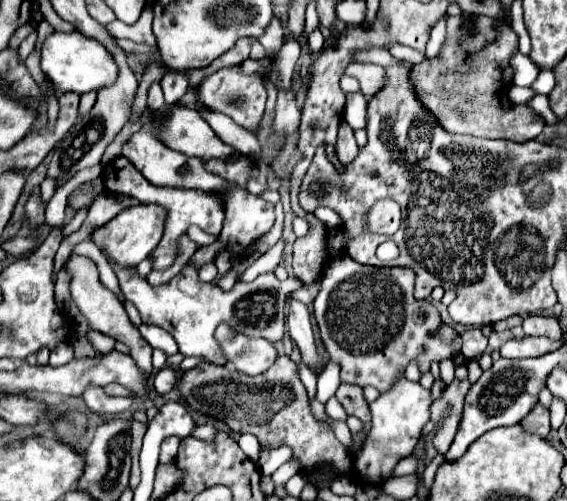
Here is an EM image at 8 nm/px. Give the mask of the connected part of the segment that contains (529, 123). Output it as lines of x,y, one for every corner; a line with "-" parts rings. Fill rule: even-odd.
449,16
447,18
447,42
439,54
439,58
427,60
423,64
417,64
411,74
411,86
417,94
417,100
425,110
433,112
437,122
451,132
451,134
471,134
477,138
503,138
503,140
533,140
539,136
539,130
543,128
543,120
537,118
537,114
525,106
511,106
507,92
513,80
513,70
509,66
511,54
517,50
517,34
511,30
511,26
499,26
489,16
481,16
473,20
473,30
465,28
463,16

